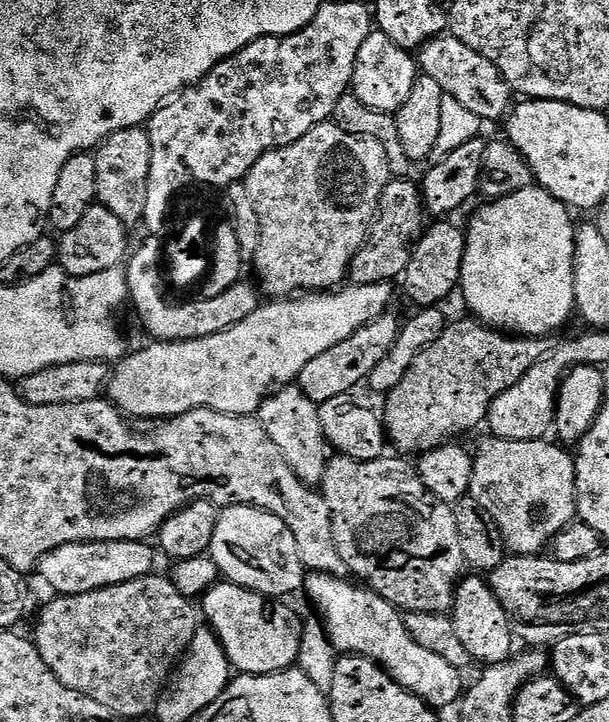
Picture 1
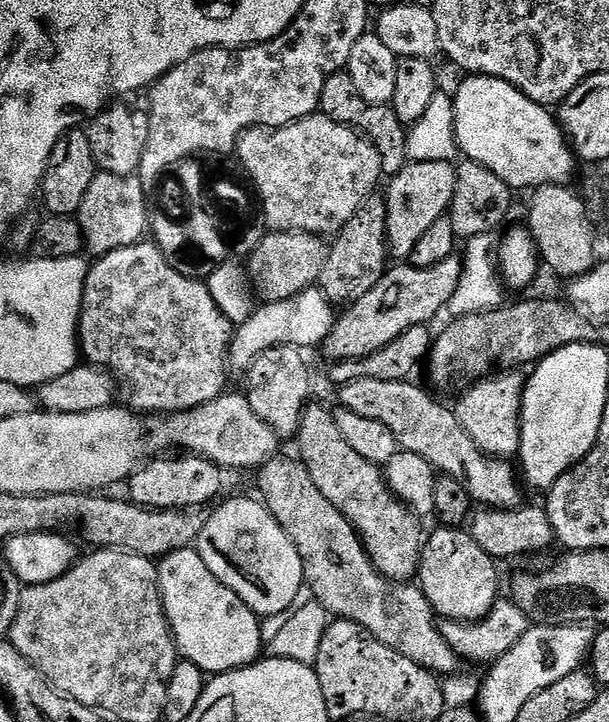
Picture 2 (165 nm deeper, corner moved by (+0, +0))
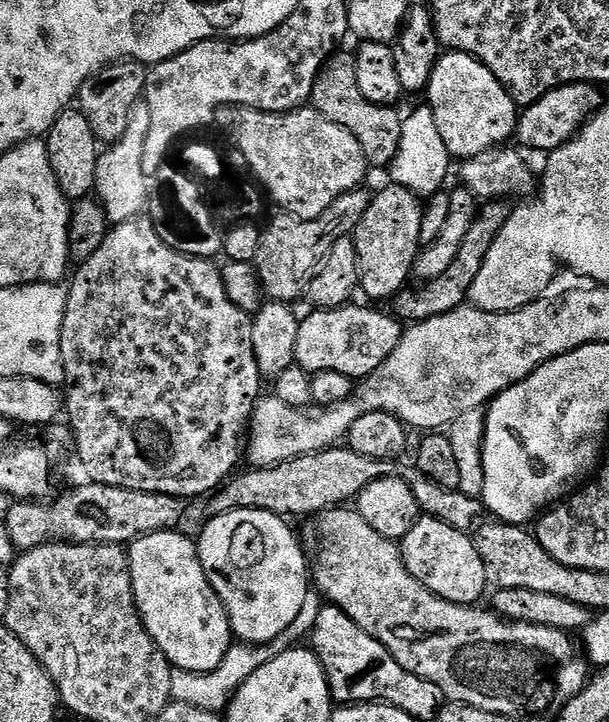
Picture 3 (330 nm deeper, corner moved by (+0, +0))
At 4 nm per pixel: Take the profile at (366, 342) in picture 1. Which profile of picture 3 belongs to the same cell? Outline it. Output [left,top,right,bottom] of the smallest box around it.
[394,200,511,322]

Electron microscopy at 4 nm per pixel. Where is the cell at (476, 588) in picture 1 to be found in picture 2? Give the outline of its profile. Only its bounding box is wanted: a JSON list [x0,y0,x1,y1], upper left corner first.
[418,526,500,622]

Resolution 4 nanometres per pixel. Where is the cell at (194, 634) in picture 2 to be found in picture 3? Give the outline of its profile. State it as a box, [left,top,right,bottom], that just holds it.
[127,530,234,673]

